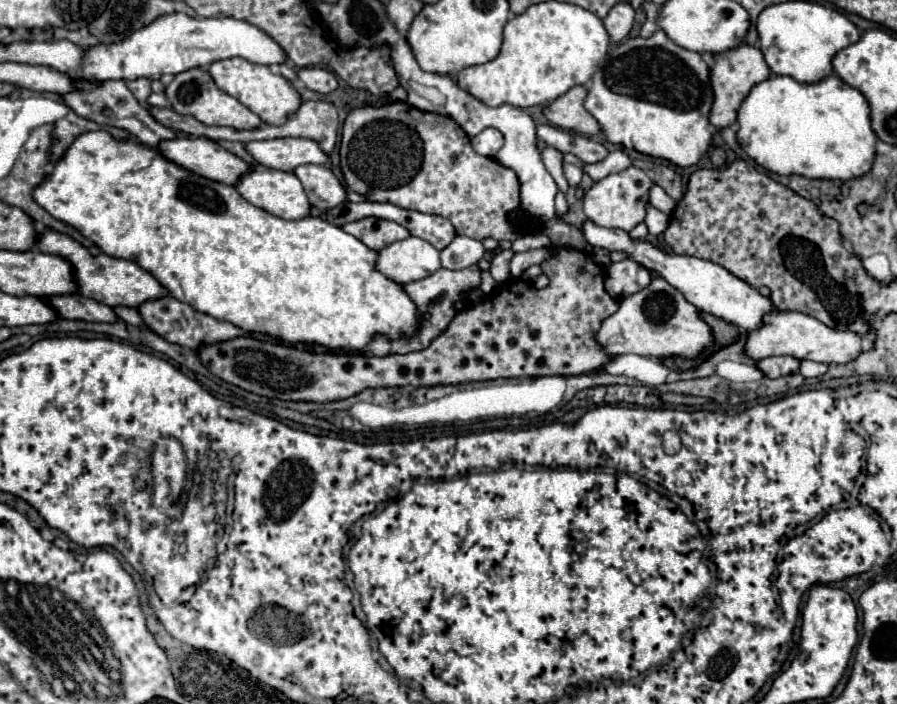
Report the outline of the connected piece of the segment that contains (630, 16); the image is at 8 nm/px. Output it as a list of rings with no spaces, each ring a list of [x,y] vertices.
[[[616,4],[604,18],[604,26],[606,26],[606,32],[610,34],[612,42],[624,40],[630,32],[632,24],[634,24],[634,10],[630,4]]]

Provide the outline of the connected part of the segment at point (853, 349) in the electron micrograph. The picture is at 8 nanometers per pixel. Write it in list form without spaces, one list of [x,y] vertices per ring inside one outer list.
[[[772,310],[764,314],[762,326],[748,332],[746,336],[746,346],[744,354],[752,360],[762,360],[768,356],[794,356],[798,360],[814,360],[822,364],[846,364],[852,362],[862,350],[862,340],[854,332],[842,332],[842,330],[832,330],[824,326],[822,322],[816,322],[816,318],[800,312],[790,312],[790,310]]]

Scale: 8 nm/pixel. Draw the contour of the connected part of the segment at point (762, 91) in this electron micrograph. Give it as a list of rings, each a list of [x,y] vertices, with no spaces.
[[[772,74],[768,80],[756,84],[738,110],[738,142],[744,152],[762,168],[780,174],[800,174],[806,178],[824,178],[824,180],[852,180],[870,172],[878,136],[872,130],[870,106],[864,94],[848,86],[836,74],[826,76],[816,84],[800,84],[790,76]]]

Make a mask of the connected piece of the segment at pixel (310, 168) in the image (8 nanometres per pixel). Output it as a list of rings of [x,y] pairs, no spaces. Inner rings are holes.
[[[304,164],[294,168],[294,174],[302,182],[304,192],[312,206],[320,210],[330,210],[346,202],[346,188],[328,168],[316,164]]]

